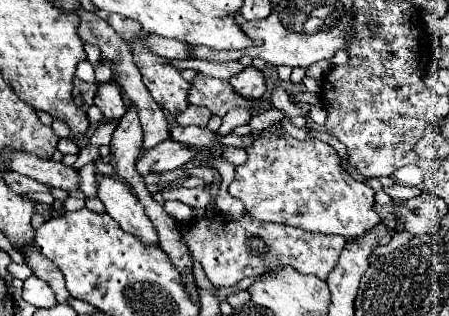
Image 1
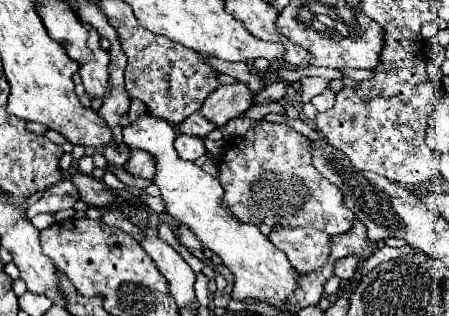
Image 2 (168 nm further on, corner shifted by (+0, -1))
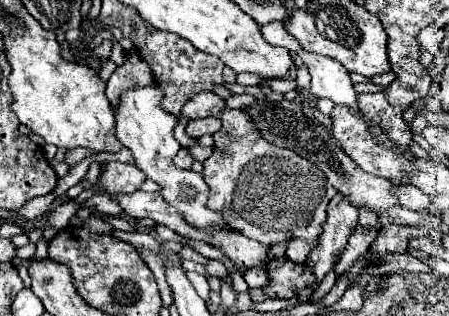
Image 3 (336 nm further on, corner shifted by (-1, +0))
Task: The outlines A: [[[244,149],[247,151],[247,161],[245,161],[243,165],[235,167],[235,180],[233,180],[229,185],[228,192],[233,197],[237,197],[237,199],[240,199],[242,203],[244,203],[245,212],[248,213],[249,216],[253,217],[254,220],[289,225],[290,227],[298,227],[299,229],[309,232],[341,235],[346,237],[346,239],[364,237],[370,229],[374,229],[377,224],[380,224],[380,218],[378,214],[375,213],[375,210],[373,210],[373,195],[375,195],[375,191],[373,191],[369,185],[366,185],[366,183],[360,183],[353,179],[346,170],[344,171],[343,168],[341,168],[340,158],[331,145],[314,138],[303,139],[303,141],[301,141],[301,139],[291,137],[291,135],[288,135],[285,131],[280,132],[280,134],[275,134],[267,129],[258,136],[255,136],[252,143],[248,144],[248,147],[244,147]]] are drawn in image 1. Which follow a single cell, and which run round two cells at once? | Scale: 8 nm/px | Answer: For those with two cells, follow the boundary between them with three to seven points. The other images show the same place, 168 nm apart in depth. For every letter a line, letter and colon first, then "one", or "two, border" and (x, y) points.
A: one

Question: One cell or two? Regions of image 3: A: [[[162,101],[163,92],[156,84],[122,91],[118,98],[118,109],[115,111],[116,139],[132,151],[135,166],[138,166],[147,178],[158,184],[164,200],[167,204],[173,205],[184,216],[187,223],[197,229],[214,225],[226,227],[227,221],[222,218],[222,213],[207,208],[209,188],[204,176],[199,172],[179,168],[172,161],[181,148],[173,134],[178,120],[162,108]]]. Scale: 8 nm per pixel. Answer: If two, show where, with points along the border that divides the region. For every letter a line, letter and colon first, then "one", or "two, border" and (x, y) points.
A: one

